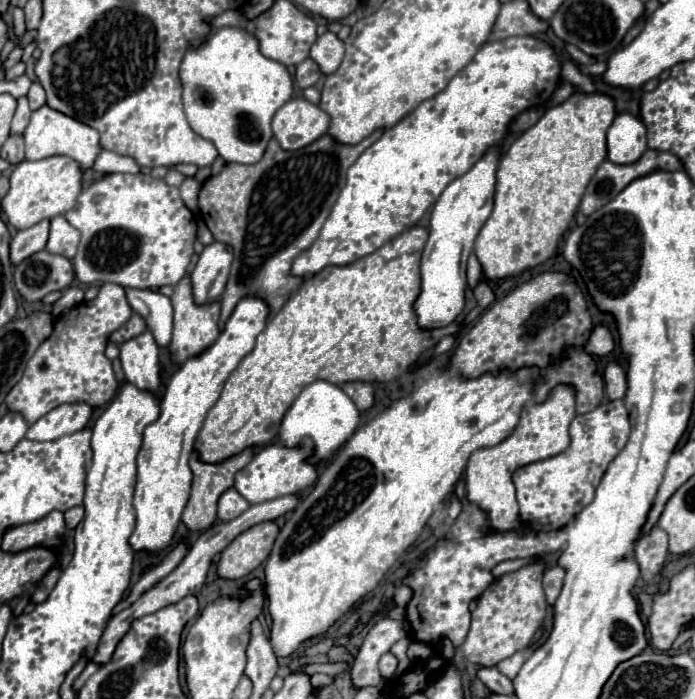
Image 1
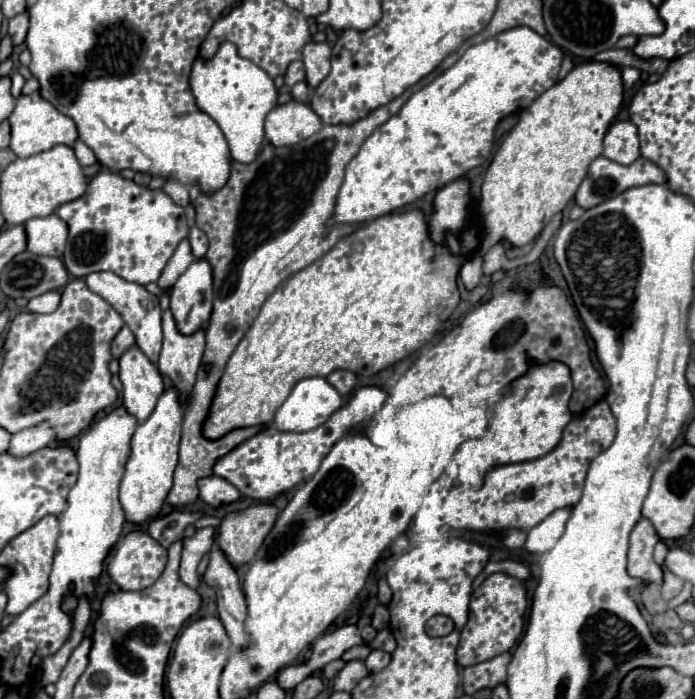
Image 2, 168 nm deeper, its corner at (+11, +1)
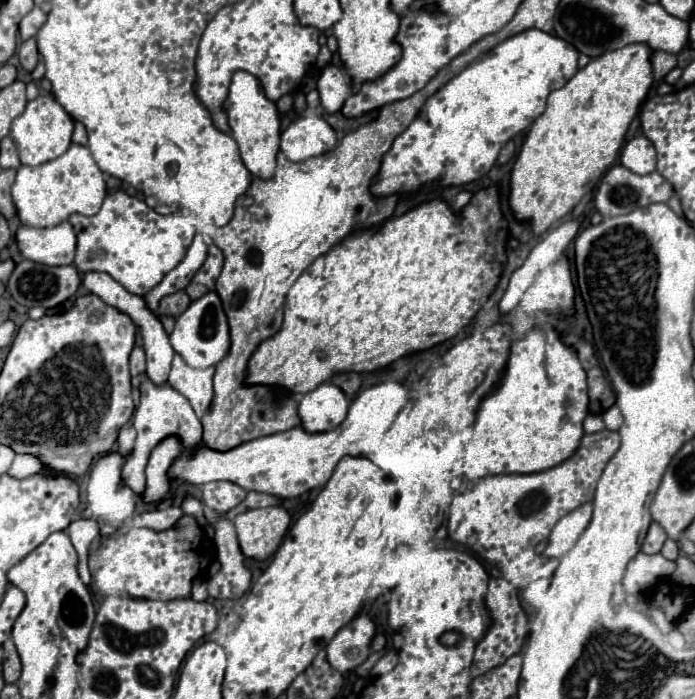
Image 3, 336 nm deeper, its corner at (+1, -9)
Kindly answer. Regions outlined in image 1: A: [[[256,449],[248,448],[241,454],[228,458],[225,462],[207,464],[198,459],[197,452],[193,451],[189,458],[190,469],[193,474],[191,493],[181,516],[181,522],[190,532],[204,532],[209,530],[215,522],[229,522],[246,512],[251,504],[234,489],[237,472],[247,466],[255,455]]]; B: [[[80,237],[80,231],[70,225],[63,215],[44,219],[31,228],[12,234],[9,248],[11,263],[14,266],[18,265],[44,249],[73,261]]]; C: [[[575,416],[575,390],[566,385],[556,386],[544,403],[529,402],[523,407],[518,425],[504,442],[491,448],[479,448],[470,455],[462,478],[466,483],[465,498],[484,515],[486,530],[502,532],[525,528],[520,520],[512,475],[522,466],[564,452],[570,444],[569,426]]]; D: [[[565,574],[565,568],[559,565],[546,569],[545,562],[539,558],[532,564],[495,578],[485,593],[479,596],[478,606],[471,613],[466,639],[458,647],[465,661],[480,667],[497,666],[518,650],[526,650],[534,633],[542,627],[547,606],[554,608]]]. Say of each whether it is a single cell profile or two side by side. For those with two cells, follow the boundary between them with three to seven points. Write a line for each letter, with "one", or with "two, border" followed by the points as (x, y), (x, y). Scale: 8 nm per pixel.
A: two, border (233, 487), (230, 487), (217, 500), (217, 521)
B: two, border (50, 219), (48, 239), (45, 243), (46, 248)
C: one
D: two, border (547, 569), (542, 576), (542, 589), (547, 605)

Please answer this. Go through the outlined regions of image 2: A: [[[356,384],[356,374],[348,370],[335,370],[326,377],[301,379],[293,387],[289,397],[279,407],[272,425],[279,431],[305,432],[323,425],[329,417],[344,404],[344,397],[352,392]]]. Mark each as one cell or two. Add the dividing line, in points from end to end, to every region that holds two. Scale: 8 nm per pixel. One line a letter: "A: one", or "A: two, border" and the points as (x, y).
A: two, border (327, 378), (326, 380), (343, 397)

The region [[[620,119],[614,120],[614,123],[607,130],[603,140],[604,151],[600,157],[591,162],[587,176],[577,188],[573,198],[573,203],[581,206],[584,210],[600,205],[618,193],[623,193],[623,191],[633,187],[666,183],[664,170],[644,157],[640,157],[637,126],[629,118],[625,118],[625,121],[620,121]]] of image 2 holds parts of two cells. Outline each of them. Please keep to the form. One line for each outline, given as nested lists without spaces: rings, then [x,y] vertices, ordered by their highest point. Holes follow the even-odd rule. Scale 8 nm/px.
[[[629,118],[614,120],[603,140],[603,156],[621,165],[631,165],[640,156],[638,129]]]
[[[602,154],[591,162],[587,176],[577,188],[573,203],[581,206],[584,210],[591,209],[591,207],[600,205],[600,203],[608,201],[610,198],[615,197],[618,193],[623,193],[627,189],[641,185],[659,185],[663,183],[666,183],[664,170],[661,170],[660,166],[655,165],[655,163],[644,157],[639,156],[631,165],[621,165],[620,163],[615,163],[615,161],[611,161],[611,159],[607,159]]]

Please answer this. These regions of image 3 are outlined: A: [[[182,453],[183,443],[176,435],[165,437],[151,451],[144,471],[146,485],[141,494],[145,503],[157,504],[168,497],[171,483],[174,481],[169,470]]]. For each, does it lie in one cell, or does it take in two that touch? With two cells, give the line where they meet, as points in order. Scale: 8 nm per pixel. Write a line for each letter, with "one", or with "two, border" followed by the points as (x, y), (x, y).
A: one

